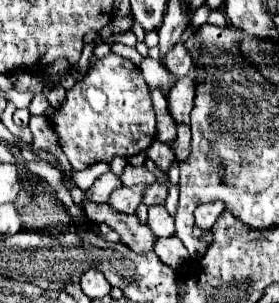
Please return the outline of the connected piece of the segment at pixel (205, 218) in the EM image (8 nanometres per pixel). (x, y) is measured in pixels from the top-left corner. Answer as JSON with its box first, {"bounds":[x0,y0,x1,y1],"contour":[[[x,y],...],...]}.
{"bounds":[195,200,225,230],"contour":[[[221,200],[201,204],[201,206],[197,206],[197,210],[195,210],[195,224],[201,226],[201,228],[205,228],[205,230],[209,230],[209,228],[215,224],[217,216],[219,216],[223,210],[225,210],[225,204],[223,204]]]}

